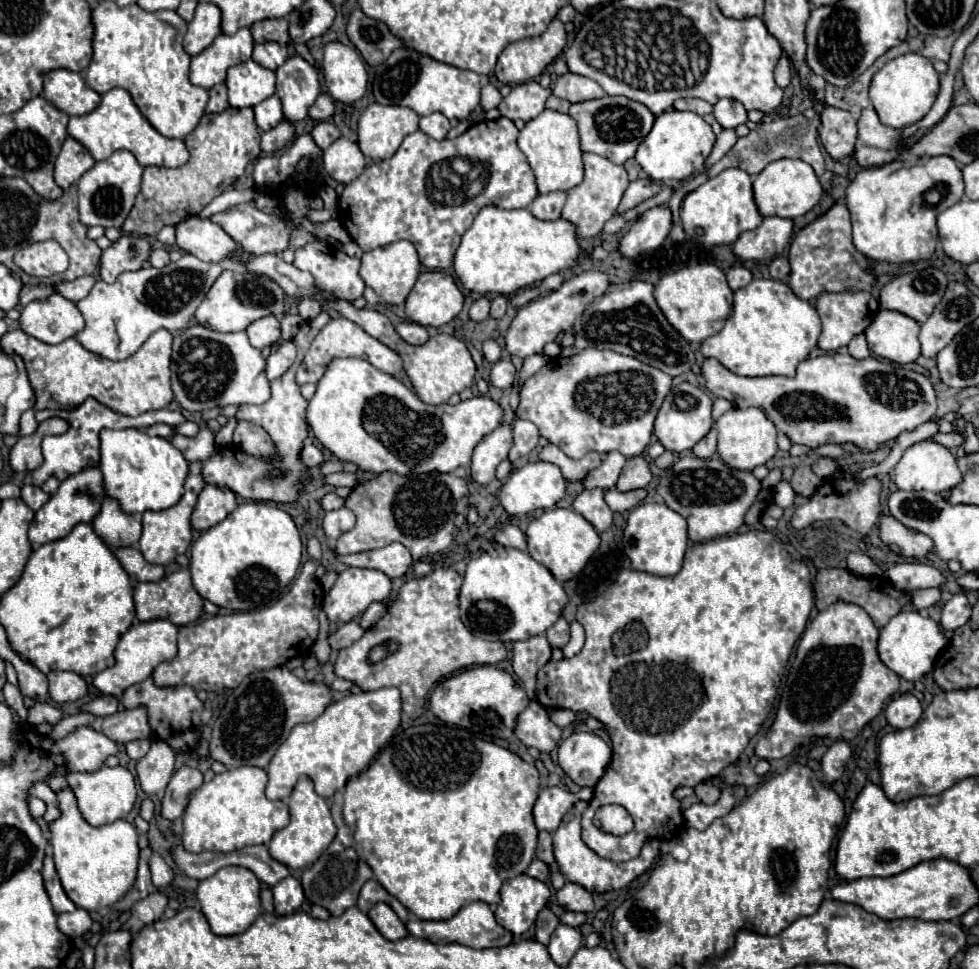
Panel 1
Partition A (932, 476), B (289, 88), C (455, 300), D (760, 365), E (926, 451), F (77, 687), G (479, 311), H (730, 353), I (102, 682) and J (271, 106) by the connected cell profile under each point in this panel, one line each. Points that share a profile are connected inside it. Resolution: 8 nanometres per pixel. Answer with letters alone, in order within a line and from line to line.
A E
B
C
D H
F
G
I
J

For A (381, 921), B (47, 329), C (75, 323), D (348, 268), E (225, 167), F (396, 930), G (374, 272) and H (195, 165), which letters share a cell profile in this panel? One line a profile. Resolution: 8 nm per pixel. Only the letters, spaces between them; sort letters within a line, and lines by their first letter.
A F
B C
D
E H
G

